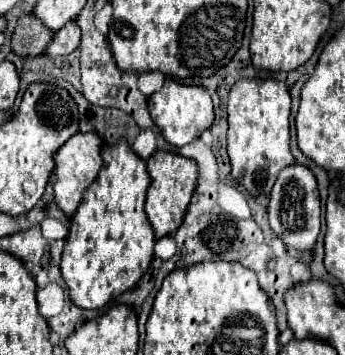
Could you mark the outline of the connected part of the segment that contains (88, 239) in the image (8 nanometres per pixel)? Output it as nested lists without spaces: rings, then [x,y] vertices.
[[[127,141],[103,147],[101,155],[103,165],[99,177],[89,185],[89,189],[83,195],[83,203],[71,217],[71,231],[65,239],[65,249],[61,257],[61,275],[67,283],[69,299],[81,309],[101,309],[111,299],[133,289],[141,275],[149,269],[155,245],[155,233],[143,209],[145,193],[149,189],[149,173],[145,169],[145,161],[133,153]]]

